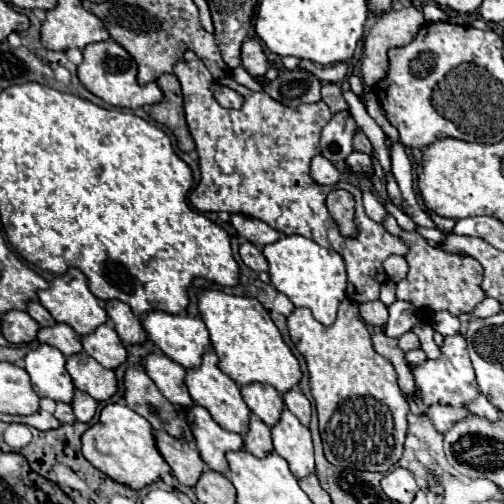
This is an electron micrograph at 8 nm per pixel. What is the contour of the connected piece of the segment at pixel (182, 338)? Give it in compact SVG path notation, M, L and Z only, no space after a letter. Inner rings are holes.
M148 312L142 320L142 326L148 334L148 338L174 362L182 364L186 370L198 368L202 364L202 356L206 350L212 348L210 344L210 334L206 324L200 318L194 316L178 316L178 314L168 314L168 312Z

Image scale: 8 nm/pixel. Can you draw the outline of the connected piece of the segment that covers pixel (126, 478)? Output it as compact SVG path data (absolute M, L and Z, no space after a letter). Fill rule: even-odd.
M108 404L102 408L98 422L92 424L82 436L82 454L94 468L108 474L112 480L130 486L132 490L140 490L158 482L164 474L170 474L168 462L156 446L150 422L122 404Z

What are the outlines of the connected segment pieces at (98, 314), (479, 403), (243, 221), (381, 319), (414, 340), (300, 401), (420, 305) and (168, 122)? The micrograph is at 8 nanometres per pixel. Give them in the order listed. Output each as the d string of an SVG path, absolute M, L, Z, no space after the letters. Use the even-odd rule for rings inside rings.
M70 268L66 274L58 276L48 290L38 292L38 298L44 304L44 308L54 316L56 322L72 326L80 336L88 336L90 332L94 332L98 326L106 324L106 320L108 320L106 310L102 308L100 300L90 292L88 280L86 280L84 272L78 268Z
M478 396L474 402L470 402L468 406L466 406L470 412L474 412L476 416L480 416L480 418L486 418L486 420L490 420L490 422L496 422L498 418L500 418L500 412L488 402L488 398L486 396Z
M232 214L230 222L232 222L232 226L236 228L236 232L240 236L244 236L248 242L252 242L256 246L266 246L266 244L272 244L272 242L276 242L280 238L278 230L270 228L266 222L262 222L258 218Z
M380 300L364 302L364 304L360 304L360 316L362 316L362 320L366 324L382 326L388 320L388 306L384 302L380 302Z
M406 332L398 338L398 346L402 352L408 352L408 350L414 350L414 348L420 348L420 340L414 332Z
M294 386L292 390L288 390L288 392L284 394L284 404L286 404L286 408L288 408L304 426L310 424L312 406L310 406L308 398L302 394L300 386Z
M388 216L384 220L384 226L386 226L388 232L400 236L410 246L410 252L406 254L410 270L408 270L408 276L402 282L398 282L398 288L396 288L396 298L398 300L410 300L422 312L426 312L430 308L434 312L436 310L448 310L454 316L458 316L460 312L474 310L486 298L486 294L480 288L480 284L482 284L482 266L480 266L478 260L462 258L458 254L444 252L442 248L430 246L426 242L426 238L420 236L418 232L402 230L396 224L394 216Z
M162 74L156 82L158 82L160 90L164 92L164 100L150 108L150 118L172 130L172 134L178 140L178 148L182 152L194 150L196 144L192 140L192 134L190 134L186 118L184 118L182 88L180 88L178 78L174 74Z

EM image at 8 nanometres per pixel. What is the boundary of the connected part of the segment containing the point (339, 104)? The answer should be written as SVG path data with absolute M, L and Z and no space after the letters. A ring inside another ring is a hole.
M324 84L324 86L322 86L322 100L328 104L330 112L348 110L346 100L342 98L342 88L340 88L340 84Z

